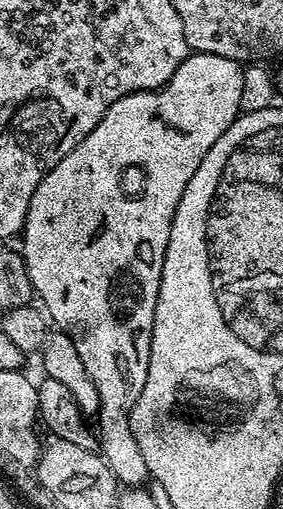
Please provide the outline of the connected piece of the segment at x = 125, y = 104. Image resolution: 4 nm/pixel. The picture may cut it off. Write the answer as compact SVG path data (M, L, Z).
M205 52L189 54L182 62L182 66L174 70L174 74L161 88L155 88L153 92L135 92L118 98L118 102L114 102L114 106L106 110L98 126L94 126L94 130L90 130L90 134L86 134L86 138L82 138L82 142L78 142L78 146L74 146L74 150L70 150L70 154L66 154L66 158L62 158L62 162L58 162L58 166L54 166L54 170L46 174L46 178L42 178L42 182L38 182L38 190L34 190L34 198L30 198L30 210L22 233L22 241L24 240L22 255L26 262L26 270L30 274L32 291L38 300L41 300L39 303L47 319L59 331L65 332L70 342L74 342L78 355L82 357L82 363L86 366L88 376L94 382L94 390L98 390L98 402L100 403L98 448L101 453L138 453L138 442L132 433L131 414L133 406L138 402L138 394L142 394L142 386L146 386L146 374L150 366L152 331L154 330L154 310L162 282L162 262L166 258L166 246L170 242L170 226L174 218L174 210L178 210L178 202L182 194L186 194L186 186L190 186L190 178L194 178L194 170L198 170L210 146L214 146L214 142L218 142L218 138L222 138L222 134L230 130L236 117L241 115L240 99L242 98L243 81L244 68L241 61Z

